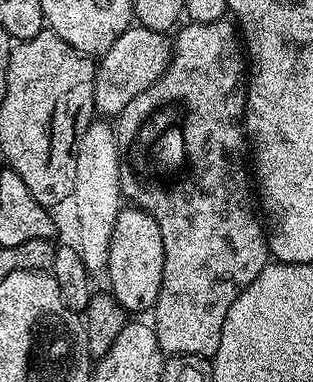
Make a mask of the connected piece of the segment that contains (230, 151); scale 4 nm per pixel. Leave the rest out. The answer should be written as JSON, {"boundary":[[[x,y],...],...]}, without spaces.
{"boundary":[[[229,19],[215,23],[185,23],[176,30],[176,33],[177,37],[172,38],[173,59],[169,62],[167,71],[154,85],[147,87],[147,91],[135,95],[135,99],[131,99],[131,103],[127,103],[127,107],[116,118],[117,142],[127,162],[127,167],[121,170],[121,196],[144,213],[150,213],[155,223],[159,223],[159,235],[163,235],[163,283],[159,291],[159,299],[153,304],[151,310],[151,316],[153,316],[151,324],[162,354],[195,355],[212,359],[219,351],[219,339],[223,331],[223,323],[227,319],[227,311],[231,311],[231,303],[235,303],[235,299],[242,291],[265,270],[266,265],[270,264],[271,254],[266,230],[258,214],[257,217],[253,214],[254,198],[253,201],[249,198],[251,173],[247,168],[247,138],[244,126],[247,61],[243,56],[243,41],[239,36],[238,26]]]}

